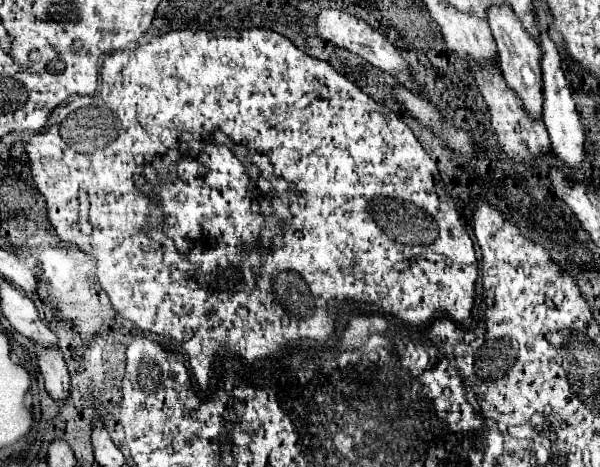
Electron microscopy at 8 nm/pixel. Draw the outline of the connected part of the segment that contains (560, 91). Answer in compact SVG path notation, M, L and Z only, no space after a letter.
M536 23L536 29L540 31L540 51L542 51L542 59L540 59L540 67L542 67L542 93L544 93L544 111L542 111L542 119L546 123L546 129L550 133L550 141L552 141L552 149L556 151L556 155L570 167L576 169L584 163L584 129L580 123L580 115L574 107L574 99L570 95L568 89L568 81L560 69L560 55L556 45L552 43L552 39L548 37L548 33L544 33L540 29L540 25Z

